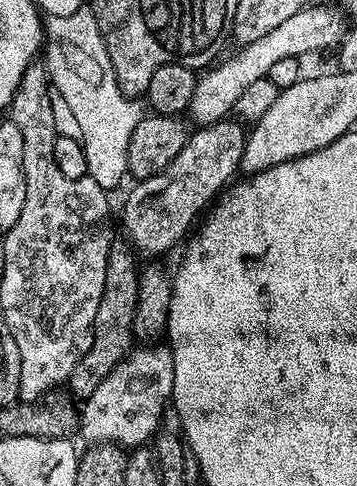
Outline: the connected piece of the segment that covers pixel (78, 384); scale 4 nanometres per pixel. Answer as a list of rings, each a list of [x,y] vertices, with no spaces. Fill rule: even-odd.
[[[111,242],[108,253],[108,269],[104,277],[104,293],[100,297],[100,309],[96,309],[96,321],[94,322],[94,336],[92,345],[84,357],[72,369],[68,380],[68,388],[78,401],[85,401],[100,386],[100,381],[120,365],[120,361],[126,358],[132,350],[134,337],[134,314],[136,313],[136,301],[138,300],[138,273],[139,264],[134,264],[135,254],[125,242]]]

